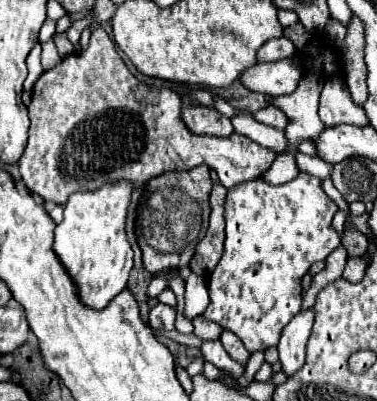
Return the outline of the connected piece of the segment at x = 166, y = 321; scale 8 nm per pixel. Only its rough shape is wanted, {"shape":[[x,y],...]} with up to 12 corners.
{"shape":[[157,303],[149,313],[155,331],[175,327],[175,307]]}

